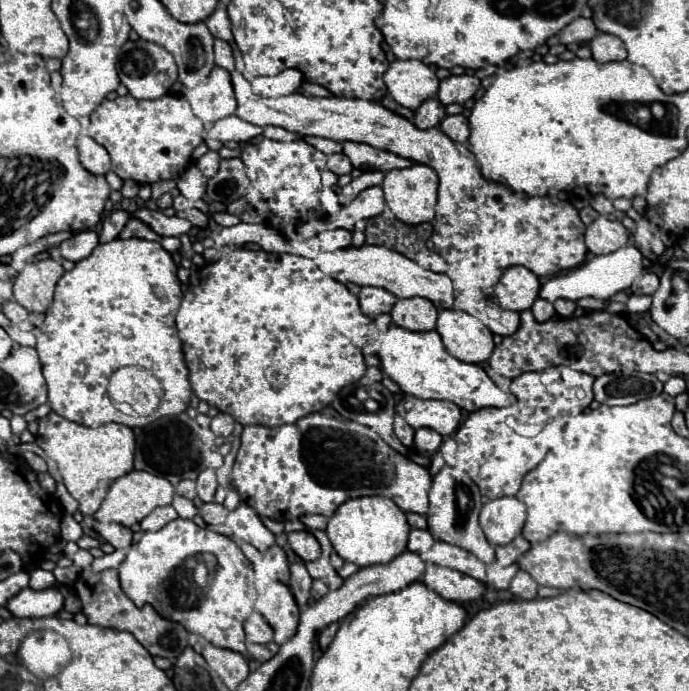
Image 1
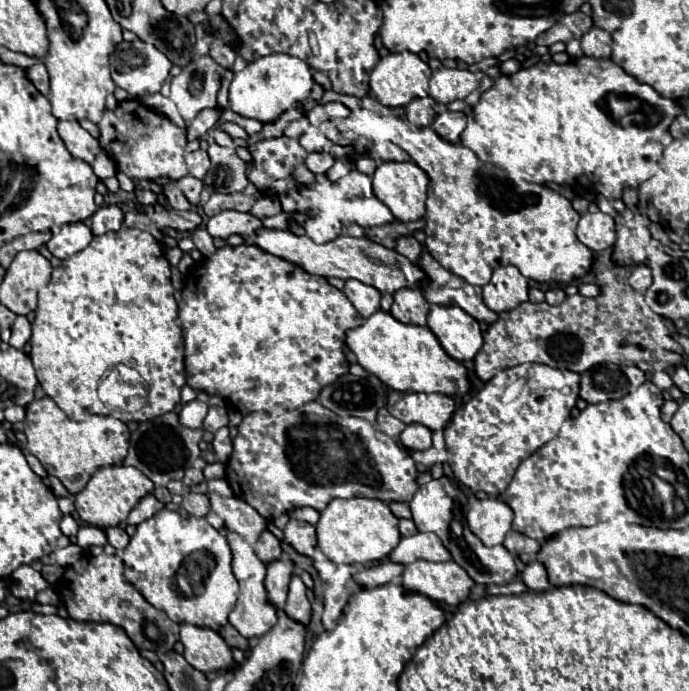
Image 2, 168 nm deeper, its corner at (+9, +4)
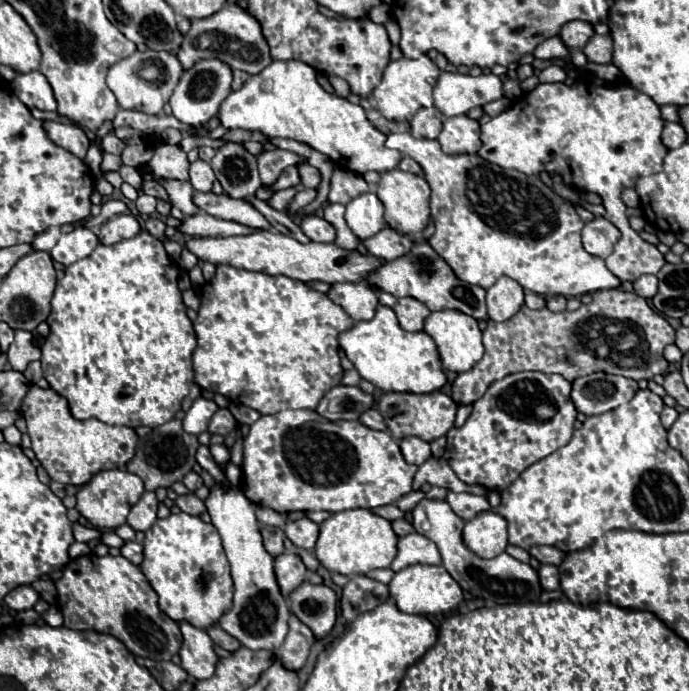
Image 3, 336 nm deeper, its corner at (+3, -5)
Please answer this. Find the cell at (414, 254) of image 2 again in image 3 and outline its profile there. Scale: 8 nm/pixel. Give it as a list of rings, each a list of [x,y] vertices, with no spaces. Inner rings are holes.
[[[393,228],[381,230],[379,234],[367,238],[363,244],[369,250],[369,254],[373,252],[373,256],[379,256],[385,260],[397,260],[397,258],[409,254],[413,248],[413,242],[407,236],[395,232]]]

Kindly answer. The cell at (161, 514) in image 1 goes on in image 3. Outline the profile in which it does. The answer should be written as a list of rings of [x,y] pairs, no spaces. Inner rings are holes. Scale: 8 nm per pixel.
[[[145,492],[139,498],[139,502],[131,508],[127,524],[135,532],[147,532],[155,524],[155,520],[157,520],[157,508],[159,508],[159,502],[157,502],[155,492]]]

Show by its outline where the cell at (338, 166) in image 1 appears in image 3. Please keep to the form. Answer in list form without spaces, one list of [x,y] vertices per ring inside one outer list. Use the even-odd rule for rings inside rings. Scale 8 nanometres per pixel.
[[[307,162],[299,164],[299,176],[301,176],[301,184],[305,188],[317,188],[319,182],[321,182],[321,172]]]

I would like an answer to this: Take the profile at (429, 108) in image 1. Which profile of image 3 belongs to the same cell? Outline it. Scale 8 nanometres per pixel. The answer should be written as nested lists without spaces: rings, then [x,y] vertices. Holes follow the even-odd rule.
[[[435,106],[423,108],[411,120],[411,134],[415,138],[437,138],[443,126],[443,120],[445,116]]]

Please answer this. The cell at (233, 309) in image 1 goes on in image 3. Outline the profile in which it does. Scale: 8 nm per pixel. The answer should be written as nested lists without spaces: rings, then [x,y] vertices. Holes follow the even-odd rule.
[[[221,264],[215,276],[201,286],[201,308],[193,322],[197,334],[197,348],[193,352],[195,382],[203,390],[223,394],[227,400],[245,404],[259,414],[277,414],[289,408],[315,410],[323,394],[341,384],[339,334],[353,326],[355,320],[339,304],[305,282]]]

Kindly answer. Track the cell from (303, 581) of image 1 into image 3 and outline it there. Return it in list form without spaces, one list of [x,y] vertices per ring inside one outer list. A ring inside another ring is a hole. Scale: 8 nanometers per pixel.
[[[291,614],[289,634],[287,634],[283,646],[279,648],[277,656],[281,656],[283,666],[287,666],[291,670],[301,670],[301,666],[305,664],[305,660],[309,656],[309,648],[313,642],[315,642],[315,636],[313,636],[311,628],[307,624],[303,624],[295,614]]]

